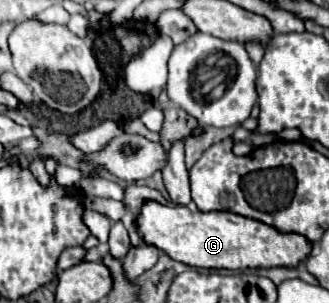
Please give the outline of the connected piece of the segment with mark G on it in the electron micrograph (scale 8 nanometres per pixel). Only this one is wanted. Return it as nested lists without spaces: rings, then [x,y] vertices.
[[[147,201],[141,207],[139,231],[145,241],[165,251],[171,259],[199,269],[269,269],[297,267],[311,255],[313,243],[299,233],[281,233],[257,219],[229,211],[203,213],[191,207],[167,207]]]

